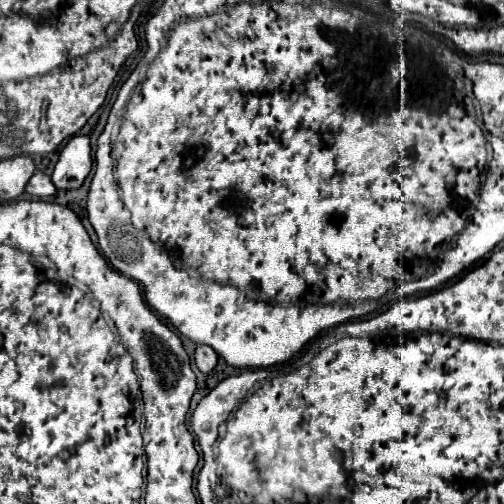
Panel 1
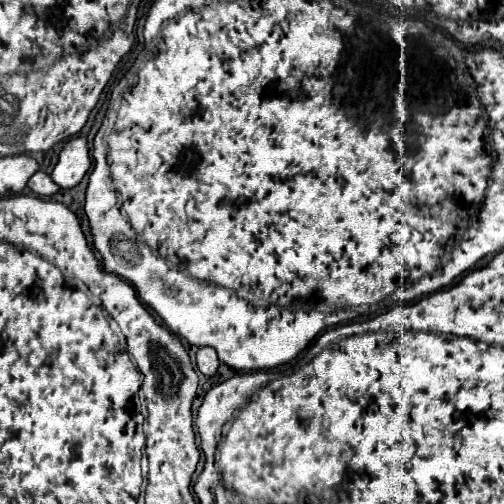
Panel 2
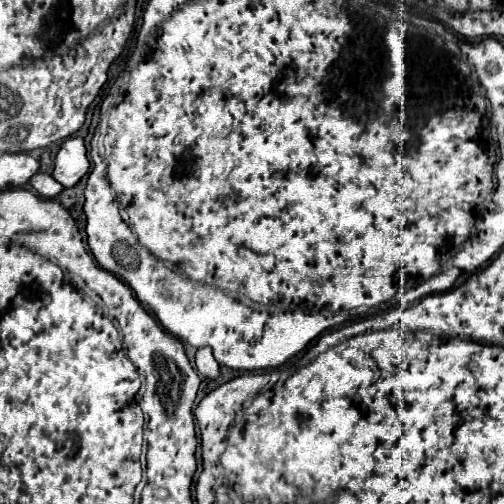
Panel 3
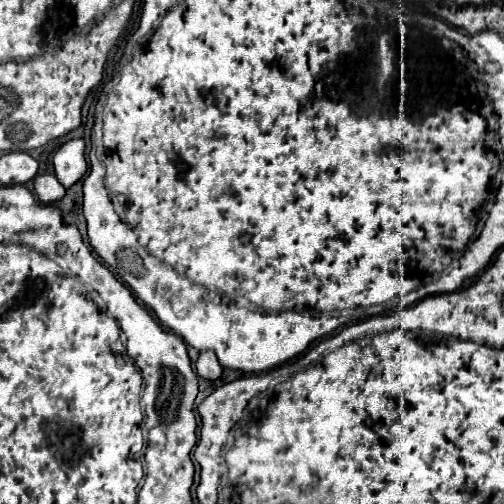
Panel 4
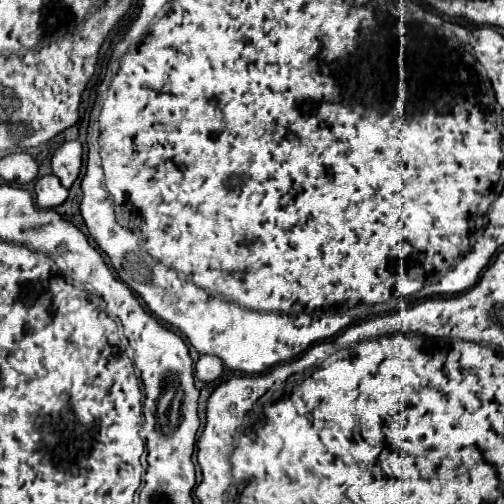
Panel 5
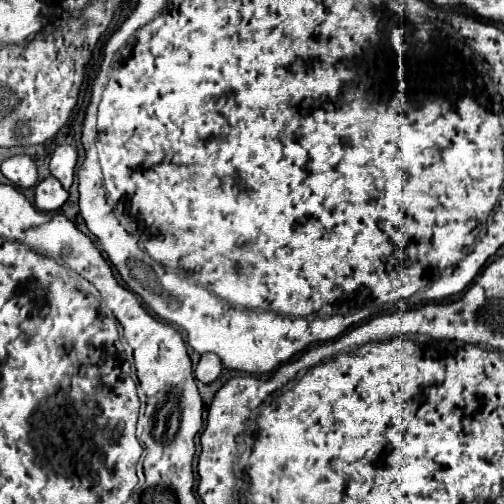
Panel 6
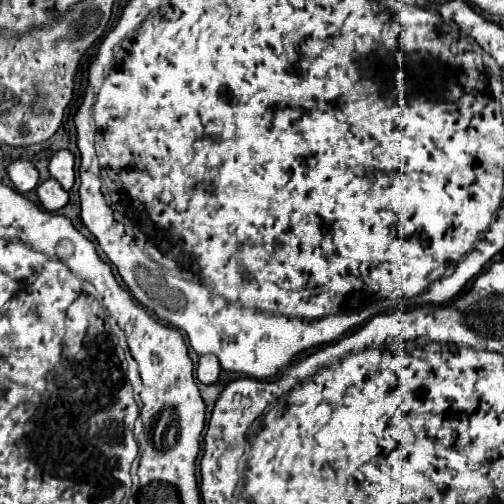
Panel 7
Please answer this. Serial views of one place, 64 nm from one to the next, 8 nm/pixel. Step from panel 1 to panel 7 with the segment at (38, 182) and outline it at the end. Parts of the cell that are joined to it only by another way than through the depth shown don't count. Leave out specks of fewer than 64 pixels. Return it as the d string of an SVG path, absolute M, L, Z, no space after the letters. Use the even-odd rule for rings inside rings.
M48 178L42 184L38 184L36 192L38 192L40 206L48 212L56 212L62 206L66 206L66 202L68 202L68 192L54 178Z

